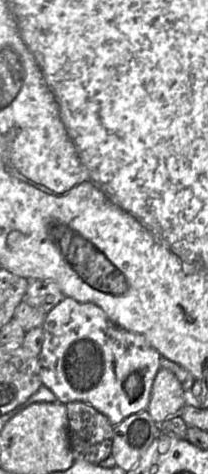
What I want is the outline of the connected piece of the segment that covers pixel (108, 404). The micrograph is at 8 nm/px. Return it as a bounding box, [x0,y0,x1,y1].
[39,297,161,426]

